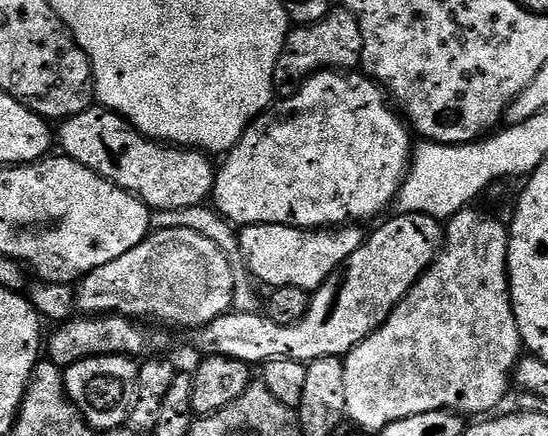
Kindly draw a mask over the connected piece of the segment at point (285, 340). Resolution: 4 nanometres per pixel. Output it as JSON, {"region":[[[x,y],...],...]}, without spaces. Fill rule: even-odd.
{"region":[[[424,213],[395,214],[393,218],[387,223],[379,222],[379,227],[363,238],[360,249],[356,249],[356,253],[352,253],[348,261],[341,263],[326,278],[324,285],[320,285],[311,294],[308,313],[304,313],[300,321],[292,325],[276,325],[276,321],[272,321],[265,313],[231,310],[193,332],[194,347],[199,351],[199,356],[232,357],[251,365],[261,365],[273,359],[291,359],[309,365],[320,357],[345,357],[352,348],[360,345],[360,341],[364,341],[376,329],[380,329],[380,325],[384,325],[392,309],[400,305],[400,301],[416,285],[418,278],[426,272],[442,250],[444,227],[439,220]]]}

